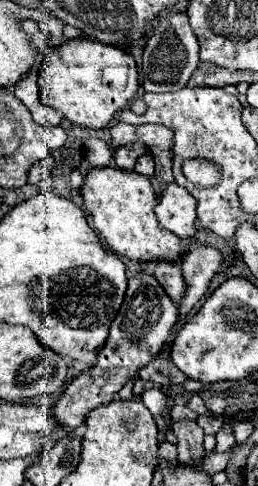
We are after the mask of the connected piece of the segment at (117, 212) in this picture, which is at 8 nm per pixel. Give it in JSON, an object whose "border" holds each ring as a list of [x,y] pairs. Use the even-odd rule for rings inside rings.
{"border":[[[93,168],[81,188],[85,210],[95,218],[95,230],[107,240],[107,244],[125,258],[137,262],[181,262],[185,250],[181,246],[181,238],[165,230],[155,216],[157,194],[147,176],[137,172],[127,172],[119,168]]]}

